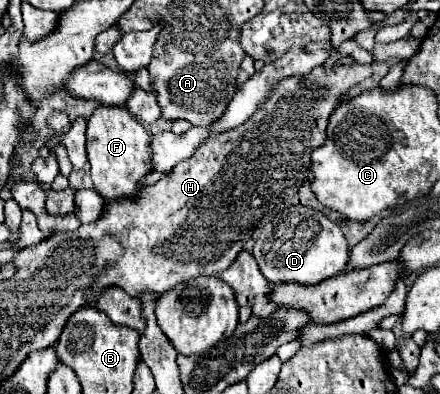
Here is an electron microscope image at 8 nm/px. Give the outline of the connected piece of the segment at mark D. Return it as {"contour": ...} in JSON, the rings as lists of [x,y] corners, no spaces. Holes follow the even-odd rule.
{"contour":[[[289,206],[275,214],[261,230],[251,254],[257,260],[263,276],[271,284],[283,282],[301,282],[301,284],[319,284],[339,272],[347,264],[347,238],[343,230],[331,222],[323,212],[309,206]],[[315,230],[315,234],[309,234]]]}

